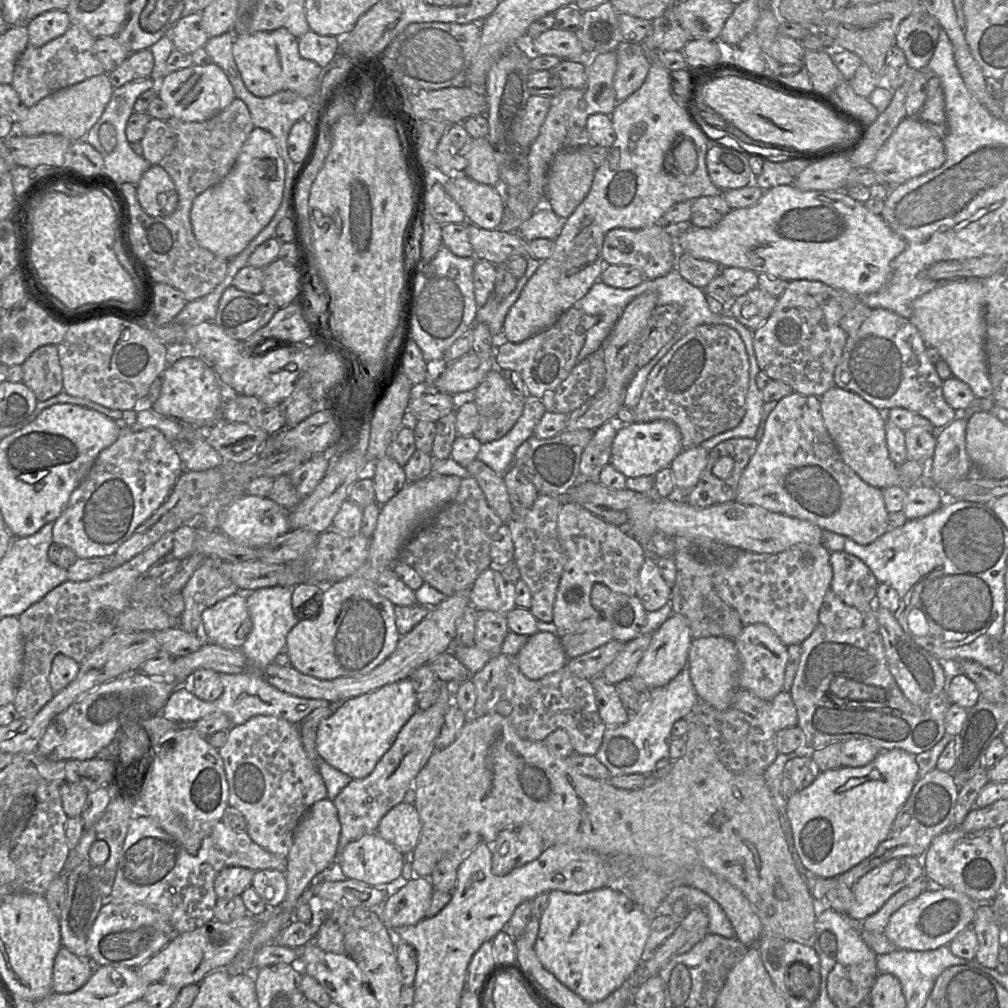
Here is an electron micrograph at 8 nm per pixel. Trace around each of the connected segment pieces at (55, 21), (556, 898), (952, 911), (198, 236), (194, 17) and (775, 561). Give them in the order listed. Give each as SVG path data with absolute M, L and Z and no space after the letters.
M66 10L46 11L27 22L29 45L41 47L62 36L71 25Z
M611 887L580 894L553 890L549 895L534 945L539 960L588 1004L606 999L646 957L652 915Z
M932 885L893 913L883 934L897 950L934 950L949 945L961 931L971 927L976 906L977 904L963 893Z
M255 127L244 142L229 174L217 185L199 194L190 213L192 231L197 243L213 254L232 260L268 225L278 210L285 186L285 164L275 138L268 131Z
M196 12L181 17L170 30L174 49L192 54L197 49L204 47L209 36L202 28L201 12Z
M797 545L777 554L758 554L742 551L737 560L713 576L718 596L734 608L746 625L762 623L769 626L787 647L801 645L819 624L819 612L832 581L831 552L823 545Z

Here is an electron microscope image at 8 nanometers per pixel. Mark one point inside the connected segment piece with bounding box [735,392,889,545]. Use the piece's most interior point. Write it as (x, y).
(797, 470)

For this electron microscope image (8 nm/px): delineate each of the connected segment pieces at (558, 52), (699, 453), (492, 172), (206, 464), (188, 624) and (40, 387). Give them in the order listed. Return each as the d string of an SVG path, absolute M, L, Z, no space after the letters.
M551 28L530 41L529 51L538 55L554 55L561 60L585 59L585 51L574 32Z
M701 446L683 449L670 464L677 493L694 488L707 465L709 451Z
M487 137L471 139L468 143L466 160L464 175L479 183L500 186L498 165Z
M152 409L139 411L135 424L130 428L133 431L141 431L147 428L156 428L161 431L179 455L185 470L199 472L220 467L224 464L221 455L207 443L206 429L198 429L181 420L157 414Z
M205 559L181 590L184 610L179 617L179 627L189 633L201 634L203 611L239 591L233 581L213 567L211 559Z
M57 345L36 349L21 365L23 383L35 394L38 401L46 401L63 390L62 368Z

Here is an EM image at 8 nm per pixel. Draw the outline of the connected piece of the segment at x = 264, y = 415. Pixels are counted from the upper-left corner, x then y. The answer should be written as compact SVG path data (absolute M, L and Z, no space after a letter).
M237 395L224 404L224 421L245 423L274 435L286 428L280 406L269 406L254 396Z

